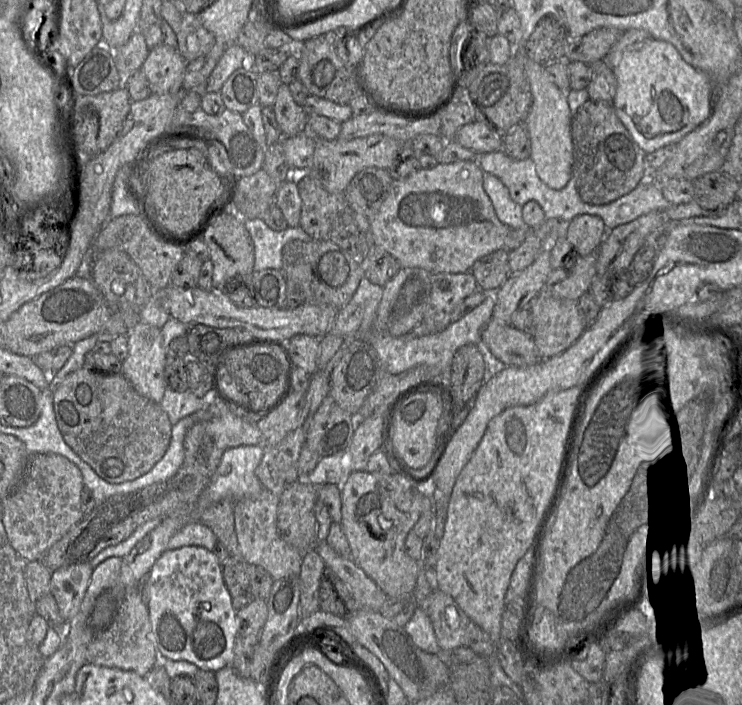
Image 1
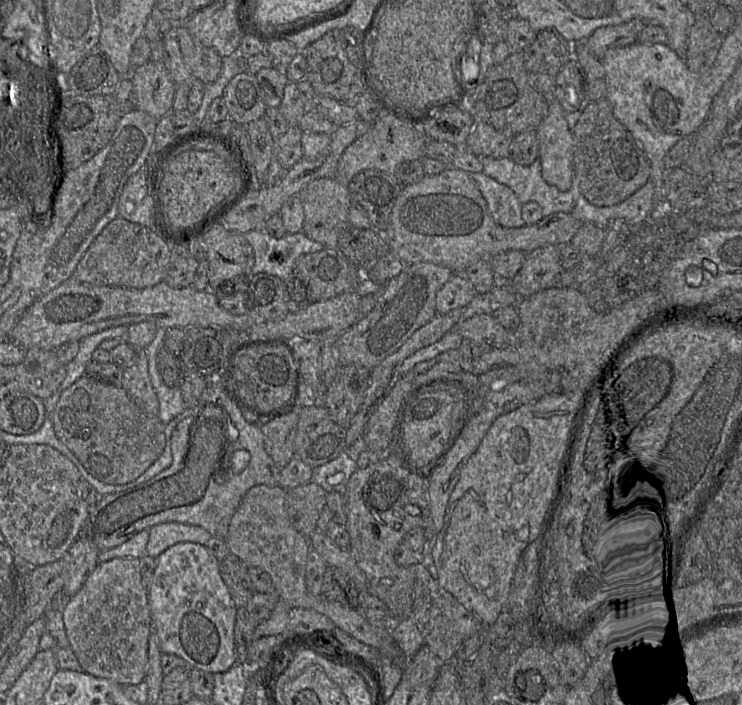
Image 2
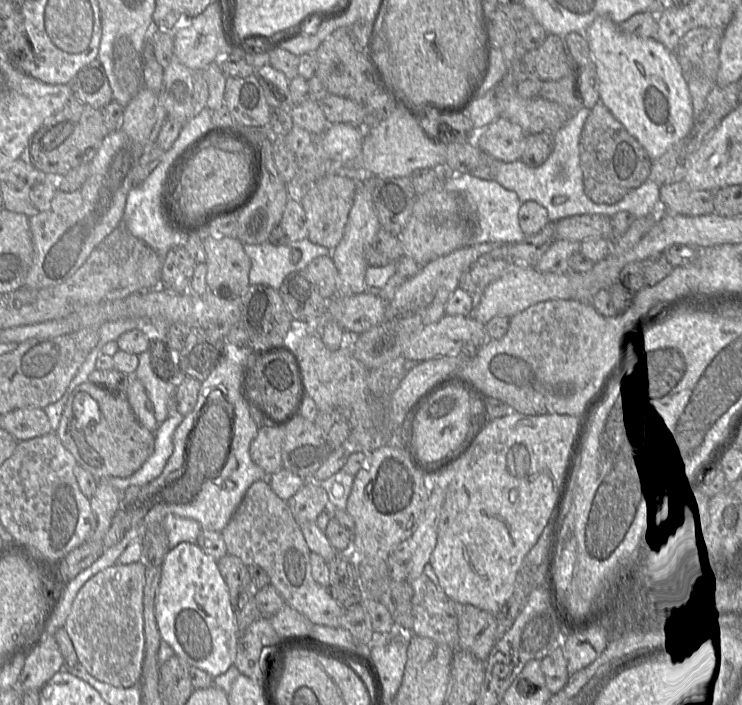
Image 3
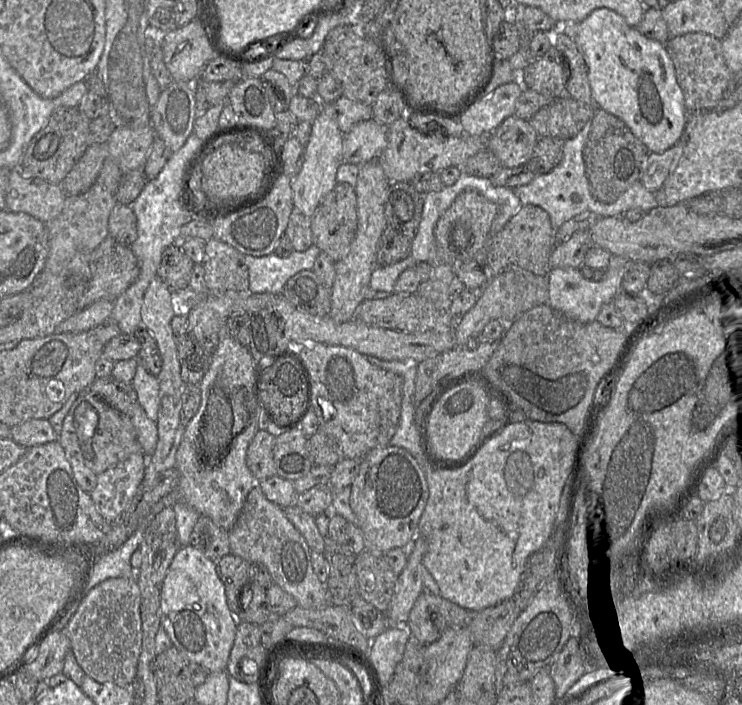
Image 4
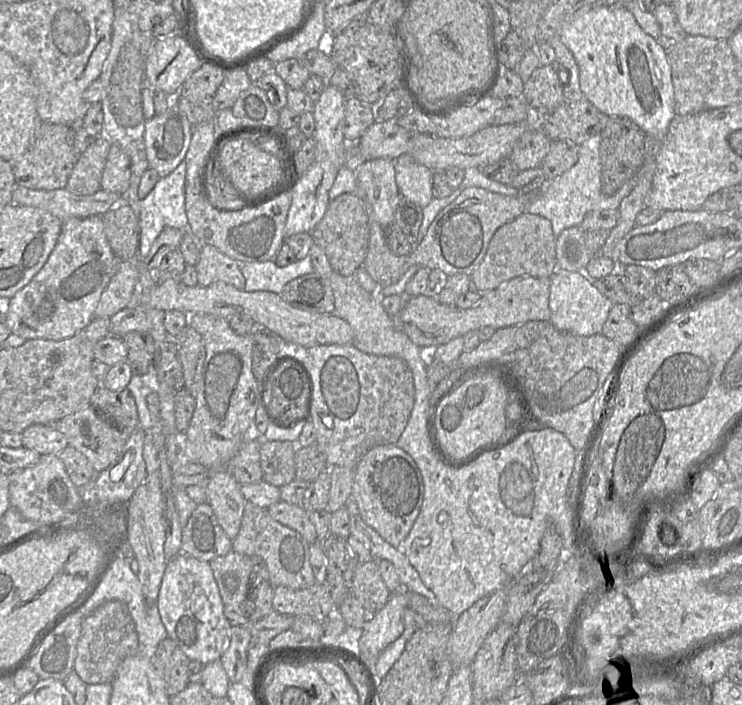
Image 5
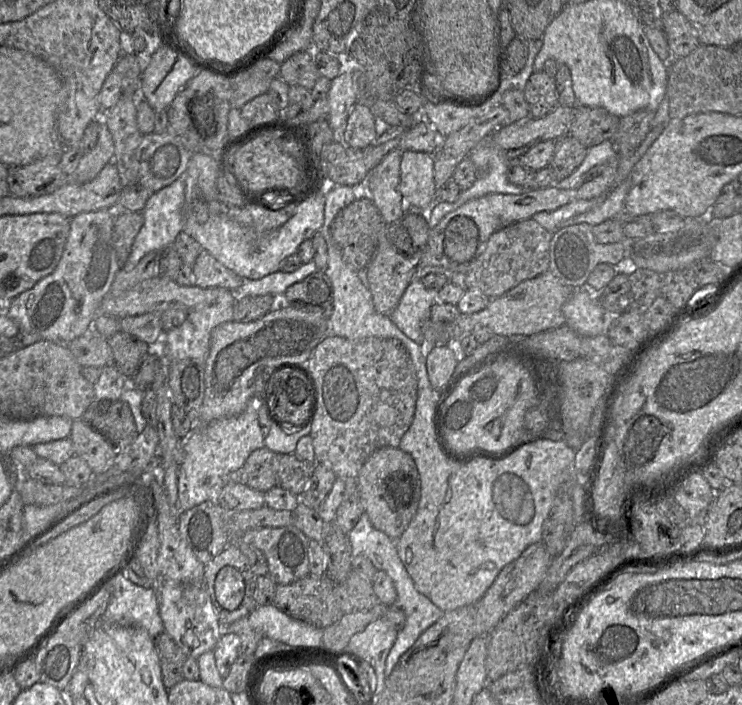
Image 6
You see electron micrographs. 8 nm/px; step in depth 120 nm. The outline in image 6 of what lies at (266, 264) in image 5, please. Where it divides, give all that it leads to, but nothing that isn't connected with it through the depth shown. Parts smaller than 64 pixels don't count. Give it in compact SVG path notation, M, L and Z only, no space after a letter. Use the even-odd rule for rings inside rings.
M310 261L306 264L302 264L294 272L286 273L276 271L257 280L242 278L242 285L232 292L236 301L237 298L266 294L281 299L290 285L302 281L317 270L315 262Z

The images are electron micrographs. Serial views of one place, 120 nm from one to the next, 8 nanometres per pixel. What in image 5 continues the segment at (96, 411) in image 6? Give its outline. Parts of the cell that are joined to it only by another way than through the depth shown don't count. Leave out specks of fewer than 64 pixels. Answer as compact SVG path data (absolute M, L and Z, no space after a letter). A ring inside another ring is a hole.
M100 383L90 398L90 406L112 422L127 439L139 428L136 402L127 387L112 391Z

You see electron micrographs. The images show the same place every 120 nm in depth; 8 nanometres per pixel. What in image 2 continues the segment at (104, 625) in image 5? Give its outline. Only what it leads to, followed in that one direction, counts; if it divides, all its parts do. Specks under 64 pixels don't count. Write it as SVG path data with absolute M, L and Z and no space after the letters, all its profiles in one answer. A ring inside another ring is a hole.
M143 558L98 563L81 589L66 600L63 620L69 647L86 673L119 685L137 685L147 673L148 639L154 631L143 583Z

